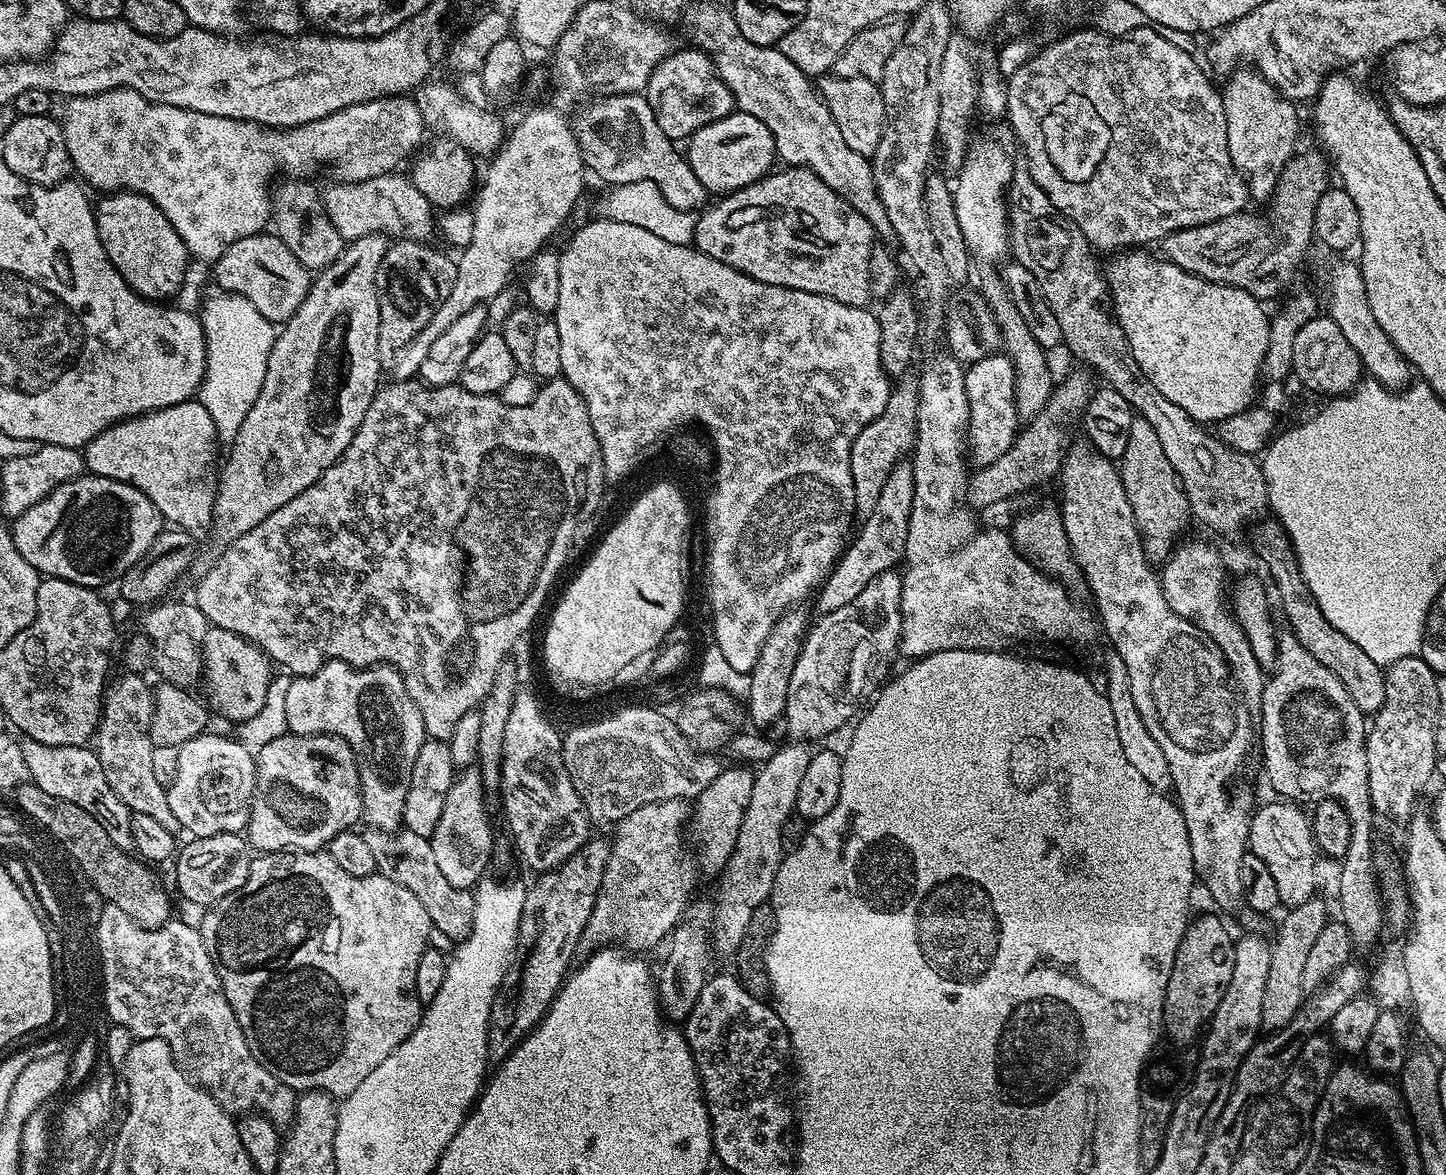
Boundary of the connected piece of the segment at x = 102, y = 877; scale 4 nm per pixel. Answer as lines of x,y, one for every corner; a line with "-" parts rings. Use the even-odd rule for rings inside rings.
46,794
46,798
49,798
48,804
52,806
52,820
41,822
39,827
46,830
53,841
64,845
98,894
107,903
119,906
138,928
160,928
168,923
173,915
172,904
167,894
160,889
155,874
151,872
153,869
144,860
114,846
104,827
93,816
86,814
82,806
74,806
74,802
62,802
62,798
54,798
50,794

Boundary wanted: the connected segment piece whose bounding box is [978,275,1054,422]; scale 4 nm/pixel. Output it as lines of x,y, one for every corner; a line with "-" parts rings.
999,275
988,276
981,284
979,291
984,293
986,302
994,314
994,318
1000,327
1002,348
1009,359
1012,360
1013,372
1016,375
1016,386
1013,397
1016,400
1016,410
1021,421
1032,420
1046,406
1054,387
1052,372
1048,369
1046,349
1038,342
1034,342
1034,334
1030,334
1030,326
1022,322
1022,314
1018,314
1018,306
1010,298
1010,294
1004,288
1004,281

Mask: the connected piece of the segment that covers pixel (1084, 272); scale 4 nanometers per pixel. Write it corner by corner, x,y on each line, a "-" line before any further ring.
1027,170
1013,171
1006,199
1011,255
1014,257
1015,263
1026,266
1026,270
1030,270
1030,274
1034,274
1050,310
1054,310
1054,318
1058,318
1058,326
1062,326
1063,347
1065,349
1068,347
1082,363
1089,364
1089,366
1084,366
1091,369
1093,373
1096,371
1104,379
1103,383
1107,387
1122,394
1122,398
1126,398
1133,413
1150,422
1152,429
1158,434
1159,441
1162,442
1162,450
1165,451
1166,458
1174,466
1181,486
1185,490
1185,496
1189,500
1191,519
1196,522
1201,520
1206,527
1213,528
1216,532
1225,532
1228,536
1242,530
1244,532
1253,522
1259,521
1269,511
1269,506
1266,478
1257,457
1240,453
1224,444
1217,435
1210,432
1208,434
1201,421
1192,420
1190,414
1186,414
1186,410
1182,410
1182,406
1174,406
1174,402
1170,402
1170,398
1164,397
1154,387
1154,382
1150,382
1150,378
1146,378
1146,374
1142,374
1142,366
1138,366
1122,326
1110,311
1110,293
1105,269
1102,264
1096,261
1098,259
1097,253
1082,234
1082,230
1075,227
1071,220
1063,216
1052,205
1050,198
1042,190
1042,186
1038,186
1038,182
1034,182
1034,178

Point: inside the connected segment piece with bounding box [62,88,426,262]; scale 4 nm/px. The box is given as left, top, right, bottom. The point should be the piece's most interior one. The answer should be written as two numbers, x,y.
209,175

